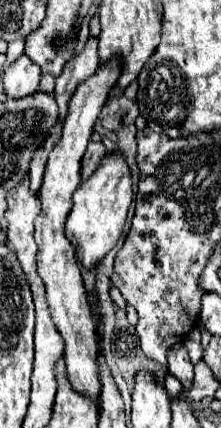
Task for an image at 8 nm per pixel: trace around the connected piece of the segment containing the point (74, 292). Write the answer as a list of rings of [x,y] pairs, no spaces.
[[[119,58],[99,64],[99,68],[87,80],[83,80],[73,92],[73,96],[69,98],[69,112],[63,122],[61,140],[55,144],[55,148],[49,154],[43,182],[39,188],[39,200],[43,208],[41,208],[41,214],[35,218],[35,242],[39,246],[37,266],[39,266],[39,276],[43,278],[47,288],[51,318],[57,330],[61,332],[61,336],[65,338],[63,358],[67,364],[67,378],[77,392],[87,394],[89,398],[93,398],[93,402],[97,402],[99,388],[101,388],[97,378],[97,350],[99,350],[99,338],[95,328],[97,324],[93,320],[93,312],[87,302],[87,290],[83,286],[81,268],[75,258],[75,248],[71,246],[71,242],[67,242],[67,236],[65,236],[65,222],[73,206],[71,194],[81,184],[81,158],[91,140],[93,124],[103,104],[107,102],[111,88],[119,80],[119,74],[121,74]]]

